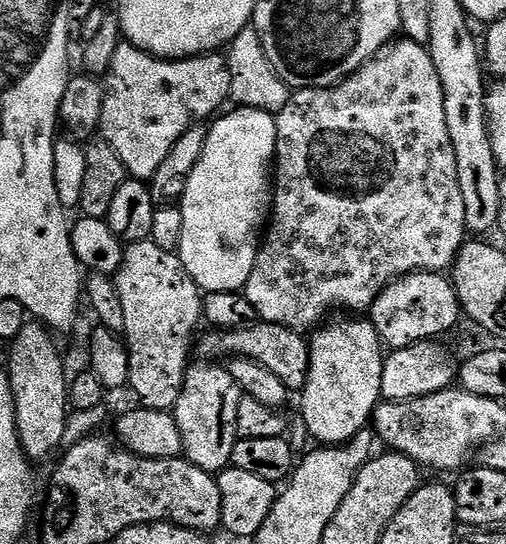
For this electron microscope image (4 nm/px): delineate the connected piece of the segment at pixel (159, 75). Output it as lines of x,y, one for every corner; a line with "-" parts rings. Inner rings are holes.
123,41
113,53
105,79
101,135
117,149
117,157
121,157
130,178
150,181
177,140
191,127
210,120
230,97
231,78
222,54
199,55
195,59
156,59
148,51

